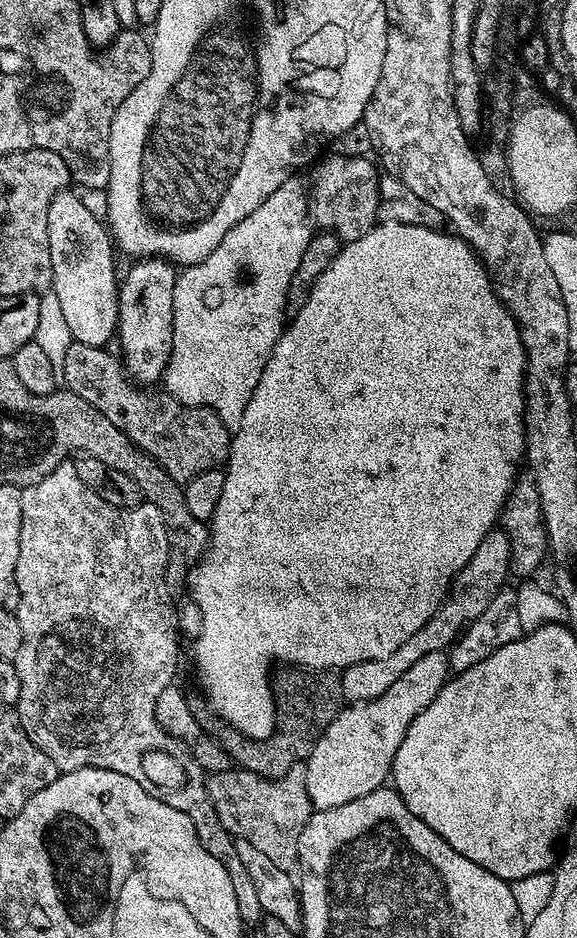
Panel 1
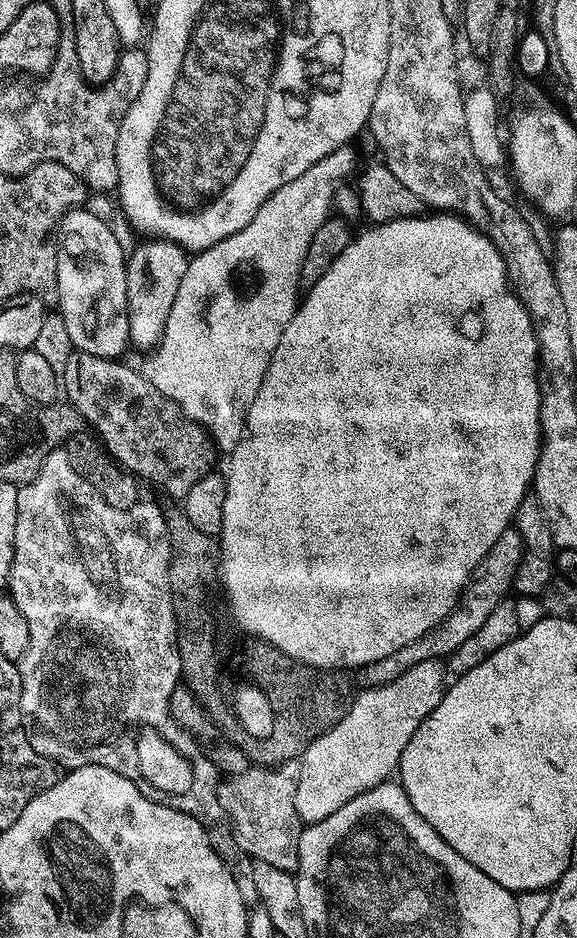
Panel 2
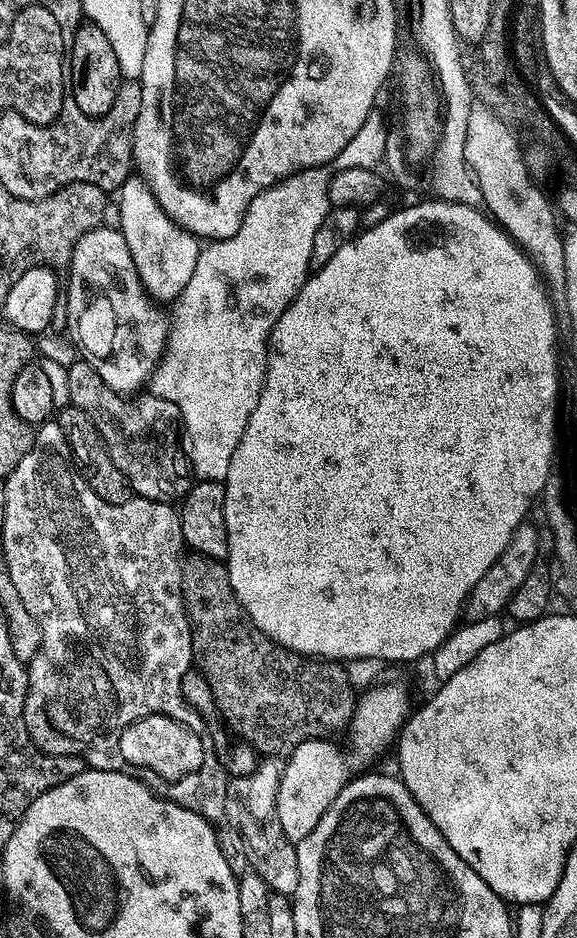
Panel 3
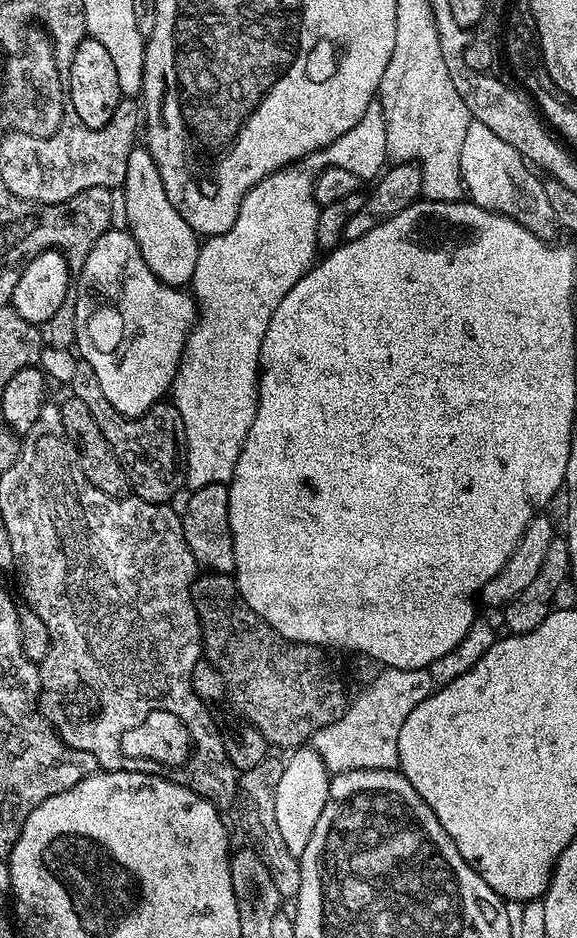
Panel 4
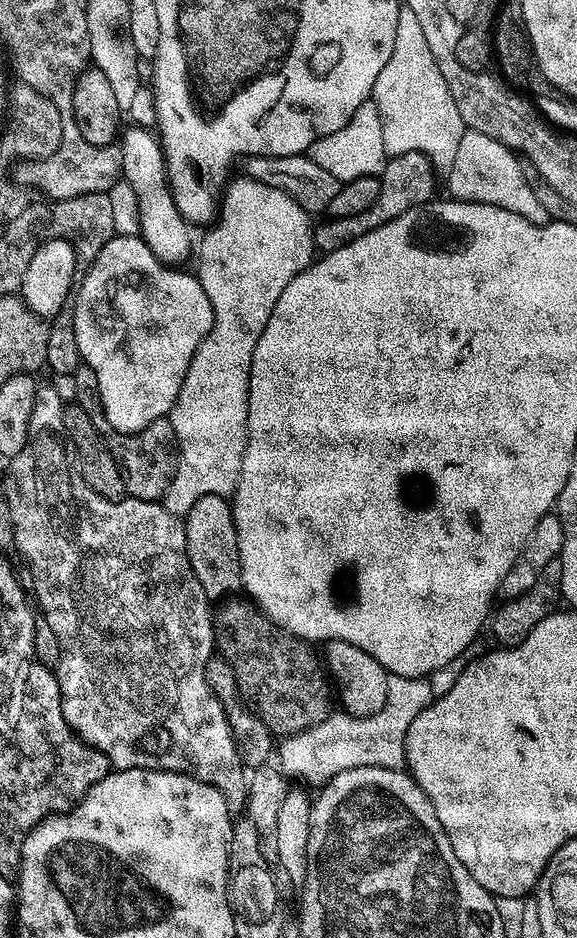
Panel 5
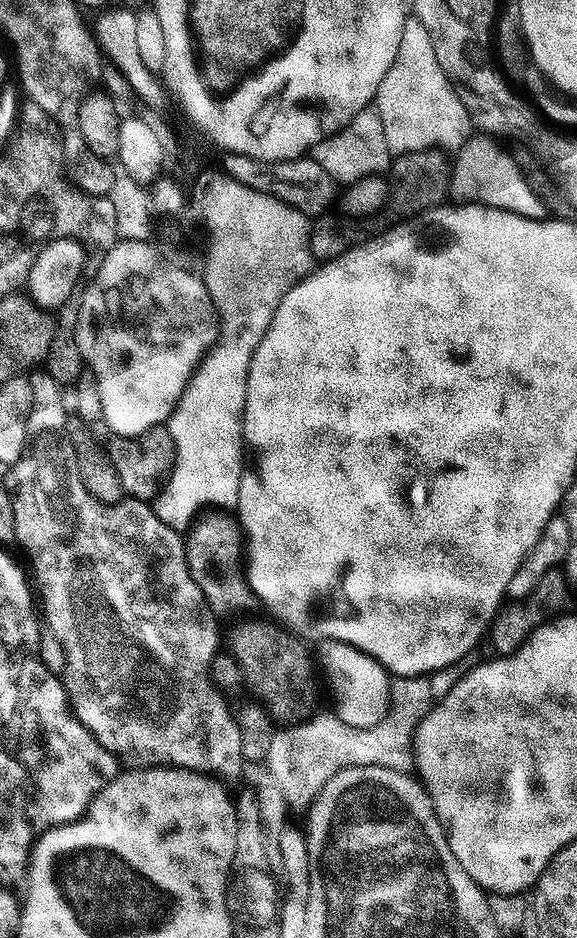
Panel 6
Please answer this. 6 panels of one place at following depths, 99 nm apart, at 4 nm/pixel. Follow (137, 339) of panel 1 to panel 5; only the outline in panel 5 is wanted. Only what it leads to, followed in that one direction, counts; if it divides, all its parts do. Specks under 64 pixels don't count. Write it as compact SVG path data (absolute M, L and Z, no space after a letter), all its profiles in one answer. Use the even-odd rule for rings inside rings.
M125 127L120 140L120 171L123 179L134 188L140 215L139 237L163 264L180 266L194 252L193 229L178 210L168 189L168 171L164 165L164 151L155 131ZM124 136L124 138L123 138ZM192 231L192 232L191 232Z

